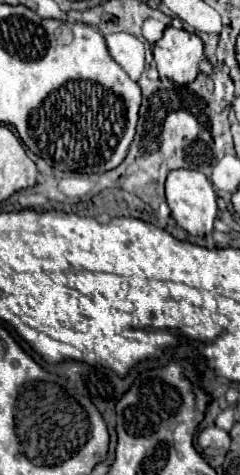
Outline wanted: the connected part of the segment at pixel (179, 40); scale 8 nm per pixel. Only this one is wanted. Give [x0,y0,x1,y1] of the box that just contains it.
[152,26,204,84]

